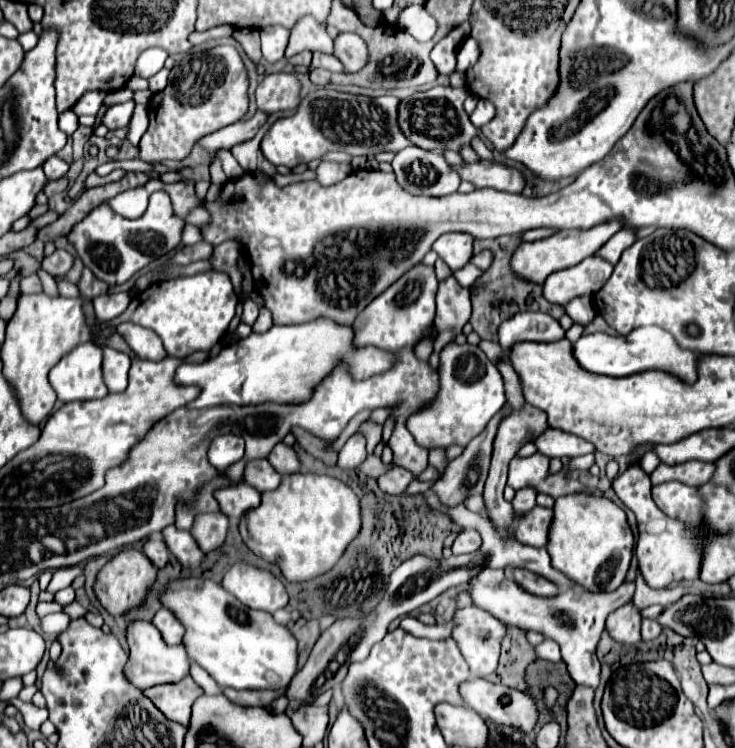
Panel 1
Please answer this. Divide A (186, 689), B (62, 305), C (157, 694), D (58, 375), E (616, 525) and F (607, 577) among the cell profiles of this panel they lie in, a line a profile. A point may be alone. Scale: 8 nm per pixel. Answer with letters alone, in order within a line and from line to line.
A C
B
D
E F

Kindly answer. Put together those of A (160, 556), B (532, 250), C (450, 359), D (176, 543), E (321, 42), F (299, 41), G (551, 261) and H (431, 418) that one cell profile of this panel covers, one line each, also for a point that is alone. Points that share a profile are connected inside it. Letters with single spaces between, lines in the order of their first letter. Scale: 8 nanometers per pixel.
A
B G
C H
D
E F

